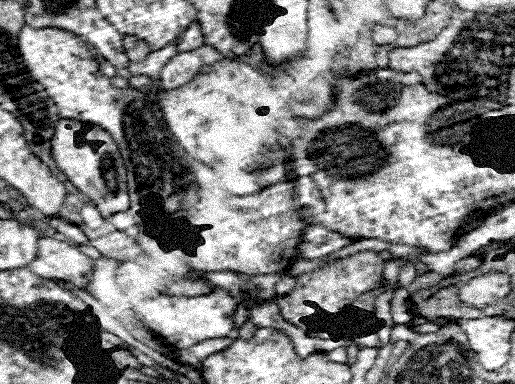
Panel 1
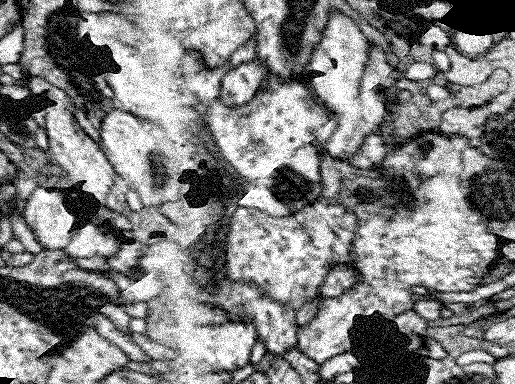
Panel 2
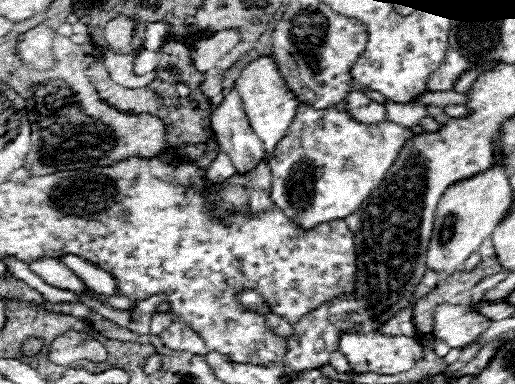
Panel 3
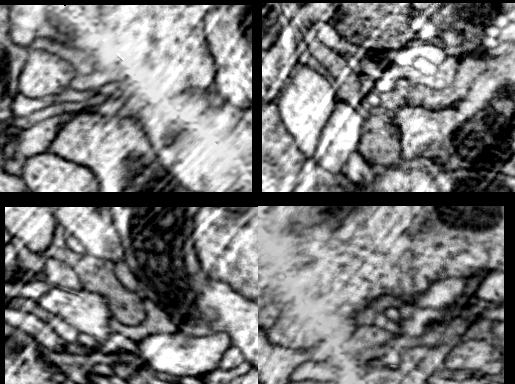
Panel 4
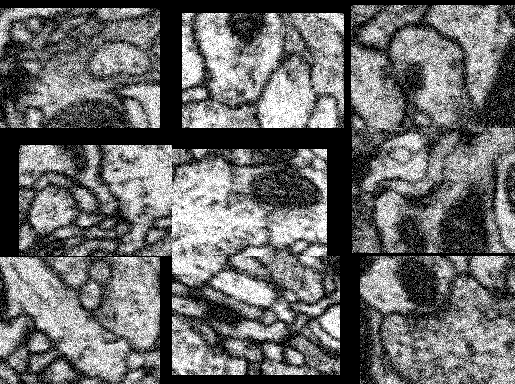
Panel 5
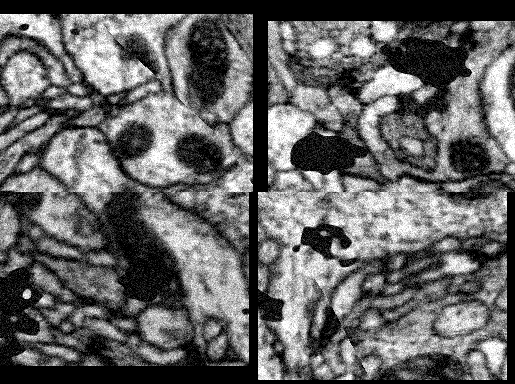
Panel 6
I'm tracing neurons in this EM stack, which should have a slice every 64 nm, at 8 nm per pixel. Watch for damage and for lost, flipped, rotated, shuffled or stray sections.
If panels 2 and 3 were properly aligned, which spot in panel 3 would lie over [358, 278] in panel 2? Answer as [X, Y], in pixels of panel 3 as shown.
[225, 291]

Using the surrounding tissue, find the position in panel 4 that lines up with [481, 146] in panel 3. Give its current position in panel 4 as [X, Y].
[60, 130]

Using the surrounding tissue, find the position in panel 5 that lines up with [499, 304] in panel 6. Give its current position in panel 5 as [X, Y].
[152, 51]

